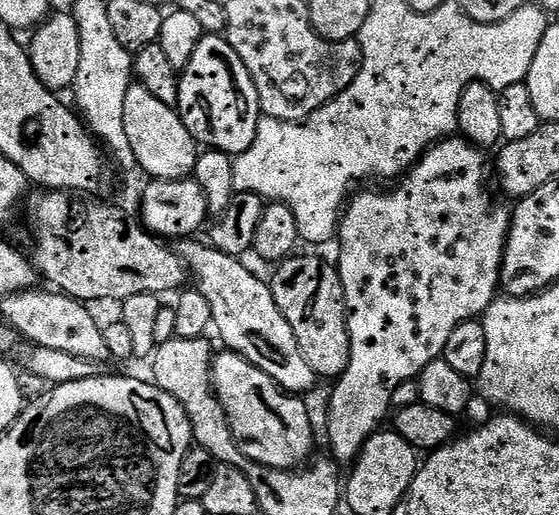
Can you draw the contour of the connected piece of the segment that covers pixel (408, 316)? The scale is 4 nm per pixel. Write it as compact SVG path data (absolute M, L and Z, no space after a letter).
M454 135L445 138L443 141L437 142L433 148L428 149L420 159L417 160L416 165L409 170L408 173L404 174L396 182L397 185L394 189L365 189L362 188L360 191L354 192L350 196L342 214L339 222L339 228L335 234L336 240L339 242L341 240L341 258L335 261L337 266L337 271L341 275L341 282L343 283L343 291L345 292L345 312L349 314L349 338L351 339L351 359L347 363L347 371L343 371L340 377L336 378L335 384L337 385L333 389L333 394L329 397L329 449L331 452L332 460L340 463L342 466L349 467L356 462L357 456L361 453L361 448L369 442L369 438L373 436L374 433L378 432L382 428L381 425L390 416L391 410L393 409L393 396L395 395L395 390L399 388L402 383L407 383L408 381L420 378L421 372L424 371L427 366L429 366L432 361L438 360L444 354L445 348L447 347L447 339L451 339L451 331L455 331L455 327L459 327L459 323L464 321L471 321L480 318L484 314L485 309L491 302L498 296L499 286L501 284L501 264L505 258L505 244L509 238L509 223L511 220L510 210L507 209L497 209L493 210L493 193L489 190L489 173L491 177L491 169L485 166L485 157L478 146L472 145L470 141L465 140L464 137L460 135Z

